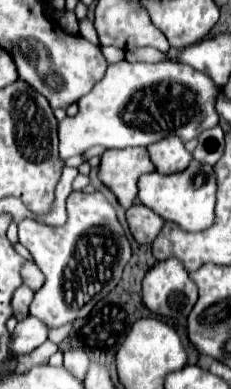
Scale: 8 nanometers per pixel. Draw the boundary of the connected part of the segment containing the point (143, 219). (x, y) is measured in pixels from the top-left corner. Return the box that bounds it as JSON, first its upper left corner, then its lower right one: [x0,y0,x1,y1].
[126,204,164,244]

